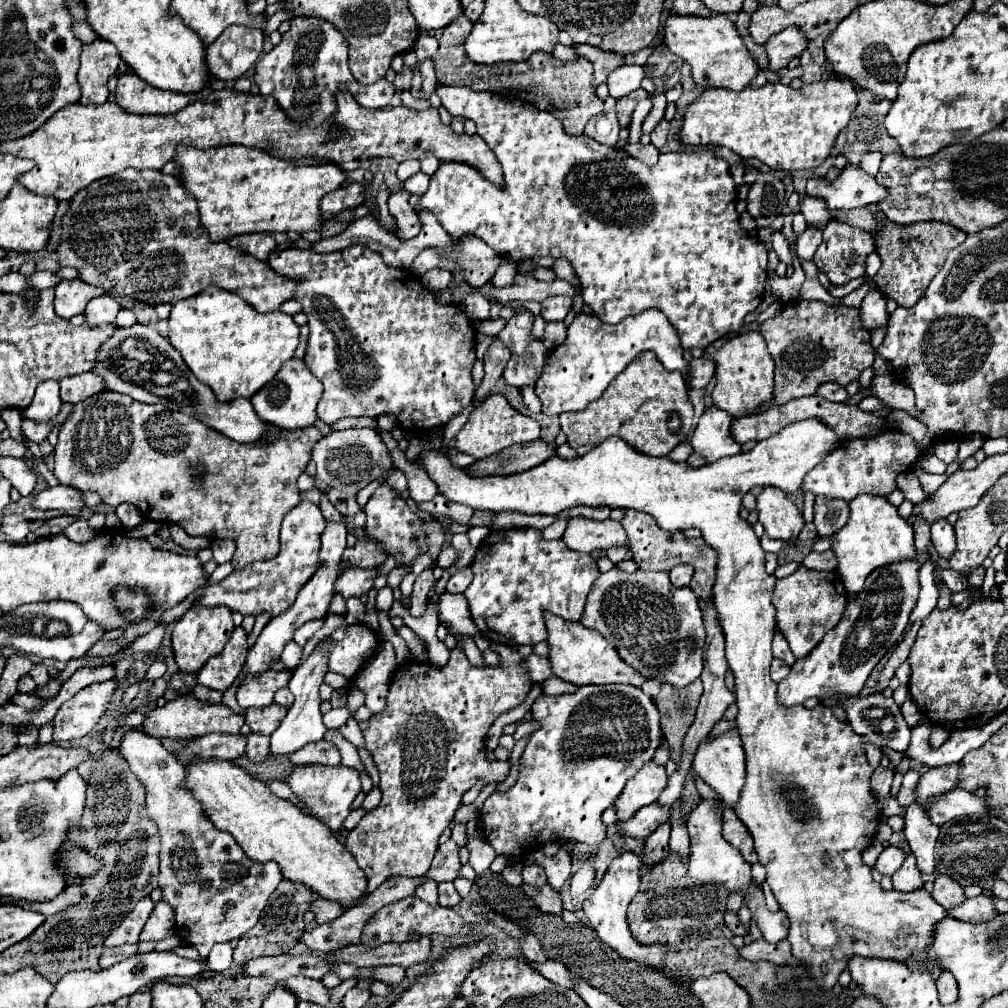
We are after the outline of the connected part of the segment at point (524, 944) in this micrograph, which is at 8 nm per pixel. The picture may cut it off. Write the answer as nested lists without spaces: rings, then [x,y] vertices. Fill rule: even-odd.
[[[527,930],[527,934],[525,934],[525,938],[521,940],[521,948],[523,948],[523,954],[525,954],[525,958],[527,958],[529,962],[545,962],[545,960],[547,960],[547,956],[543,954],[537,938],[535,938],[533,932],[529,932],[529,930]]]

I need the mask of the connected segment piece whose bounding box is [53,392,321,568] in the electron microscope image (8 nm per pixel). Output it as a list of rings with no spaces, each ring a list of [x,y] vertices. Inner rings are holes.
[[[103,392],[103,396],[91,396],[91,400],[75,404],[71,420],[61,426],[53,474],[65,486],[97,492],[103,502],[113,508],[129,502],[137,506],[147,520],[179,524],[189,536],[233,538],[237,550],[231,562],[235,568],[245,568],[251,562],[269,560],[279,554],[281,520],[301,500],[297,478],[305,472],[311,460],[311,448],[321,438],[321,432],[315,426],[307,426],[295,432],[271,432],[269,436],[271,440],[267,444],[239,444],[163,404],[143,404],[125,394]],[[191,460],[203,460],[207,466],[207,474],[199,484],[189,472]]]

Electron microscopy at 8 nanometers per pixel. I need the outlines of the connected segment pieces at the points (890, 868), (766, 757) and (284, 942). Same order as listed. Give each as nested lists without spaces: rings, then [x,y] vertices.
[[[889,846],[889,848],[885,848],[885,850],[879,854],[879,858],[877,858],[877,862],[875,862],[875,868],[877,868],[883,876],[893,876],[893,872],[897,872],[899,864],[903,864],[905,856],[907,856],[907,854],[905,854],[903,850],[899,850],[899,848],[895,848],[895,846]]]
[[[803,420],[789,424],[771,438],[759,442],[749,452],[719,458],[699,468],[687,462],[673,462],[669,458],[641,454],[619,436],[607,438],[585,456],[577,456],[573,460],[553,456],[541,466],[511,476],[471,474],[467,468],[455,466],[445,450],[427,450],[413,460],[437,484],[439,494],[447,496],[451,502],[467,504],[477,510],[557,514],[579,504],[625,510],[633,508],[653,516],[663,530],[699,528],[703,540],[717,550],[713,604],[725,636],[727,664],[735,676],[735,704],[739,706],[737,728],[747,756],[747,780],[733,810],[753,836],[759,862],[767,870],[765,882],[771,886],[777,902],[781,904],[781,910],[785,910],[789,916],[791,928],[787,940],[791,944],[793,956],[811,970],[811,976],[823,988],[831,988],[837,982],[837,962],[845,966],[853,956],[909,962],[915,968],[919,962],[923,962],[923,958],[927,958],[927,948],[931,946],[935,924],[947,916],[947,910],[939,908],[939,904],[935,904],[931,894],[923,888],[909,894],[897,890],[885,892],[871,878],[871,868],[861,862],[861,852],[871,842],[871,838],[875,838],[879,812],[877,800],[873,798],[869,786],[873,768],[865,758],[861,738],[845,720],[835,718],[831,708],[823,704],[817,704],[813,709],[800,708],[800,714],[794,714],[799,711],[796,707],[789,709],[779,706],[777,684],[769,678],[769,664],[773,660],[771,640],[775,634],[775,608],[771,606],[771,592],[777,578],[765,572],[765,550],[761,548],[751,524],[739,516],[741,500],[753,486],[775,486],[789,494],[797,492],[801,488],[803,476],[815,468],[823,456],[831,454],[835,446],[839,446],[839,440],[831,428],[827,428],[821,420]]]
[[[283,880],[279,884],[279,888],[271,894],[271,900],[267,902],[267,908],[263,910],[263,916],[259,918],[259,924],[255,924],[237,944],[235,954],[233,954],[233,962],[235,964],[247,964],[253,958],[259,956],[277,956],[277,954],[287,954],[293,950],[293,946],[299,942],[299,938],[305,932],[305,924],[303,924],[303,914],[309,910],[311,900],[315,898],[315,894],[311,890],[307,890],[305,886],[293,884],[289,880]]]

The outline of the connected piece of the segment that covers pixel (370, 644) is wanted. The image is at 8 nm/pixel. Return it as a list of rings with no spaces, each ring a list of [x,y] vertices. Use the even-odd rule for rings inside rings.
[[[351,624],[341,642],[331,644],[329,652],[329,670],[353,678],[365,660],[373,654],[379,640],[373,630],[363,624]]]

